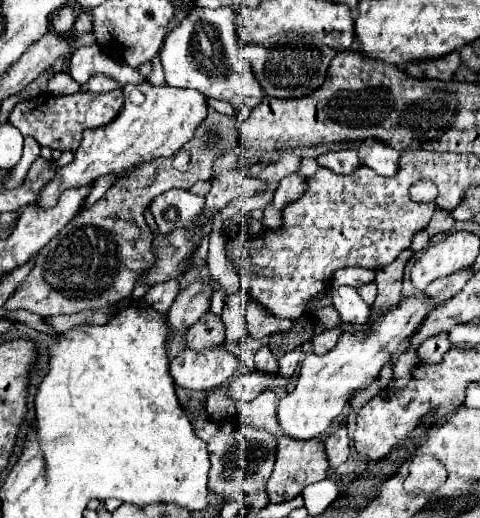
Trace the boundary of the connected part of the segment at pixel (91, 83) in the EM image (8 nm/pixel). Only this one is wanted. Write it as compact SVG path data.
M93 74L93 76L87 80L85 86L87 86L89 92L109 92L109 90L119 88L115 80L111 80L111 78L103 76L103 74Z

